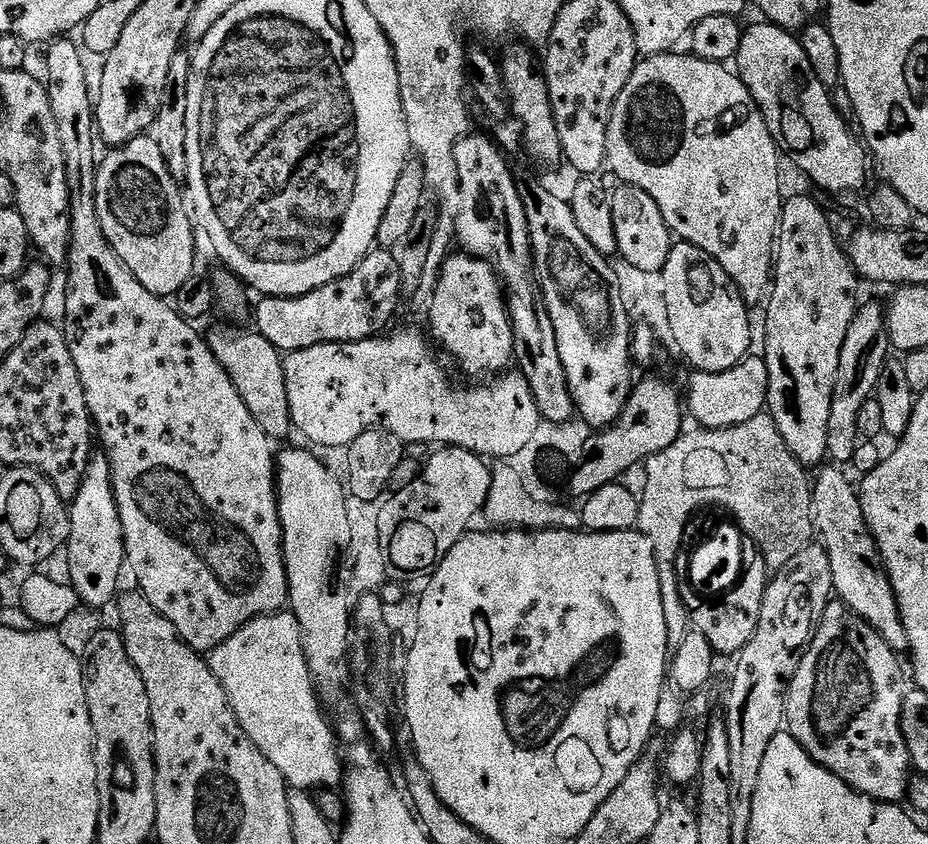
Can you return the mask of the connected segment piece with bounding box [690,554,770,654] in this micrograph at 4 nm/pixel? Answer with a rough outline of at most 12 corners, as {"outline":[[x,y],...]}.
{"outline":[[747,561],[722,604],[691,611],[713,653],[739,654],[758,630],[770,573]]}

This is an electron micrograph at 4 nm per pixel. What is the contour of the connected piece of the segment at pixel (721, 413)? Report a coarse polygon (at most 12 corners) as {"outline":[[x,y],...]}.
{"outline":[[763,355],[691,373],[686,408],[704,430],[733,428],[768,402]]}

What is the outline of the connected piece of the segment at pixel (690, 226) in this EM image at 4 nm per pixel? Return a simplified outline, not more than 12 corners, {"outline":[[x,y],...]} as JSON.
{"outline":[[641,59],[608,163],[750,306],[782,153],[731,67]]}

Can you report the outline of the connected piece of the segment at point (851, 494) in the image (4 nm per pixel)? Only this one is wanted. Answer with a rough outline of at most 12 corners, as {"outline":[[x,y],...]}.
{"outline":[[843,467],[814,476],[812,514],[839,603],[897,654],[906,626]]}

